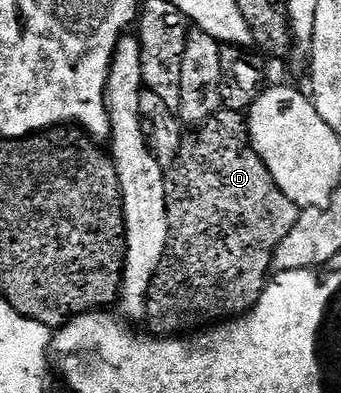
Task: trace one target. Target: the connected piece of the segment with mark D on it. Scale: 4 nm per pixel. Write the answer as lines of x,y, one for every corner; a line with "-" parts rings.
223,107
194,133
197,133
194,137
186,136
182,140
181,150
178,151
177,160
172,166
171,180
167,185
169,191
169,246
163,263
153,280
153,286
149,289
149,312
147,314
147,325
150,325
154,329
150,330
157,335
185,335
190,331
212,326
214,323
225,323
230,319
246,316
249,310
256,307
257,300
263,295
273,269
273,252
277,250
279,243
283,243
283,239
287,239
287,231
291,231
291,227
295,227
299,212
297,205
291,203
291,199
287,199
287,195
283,195
283,191
275,183
271,171
267,171
263,159
259,159
249,138
245,113
236,113

